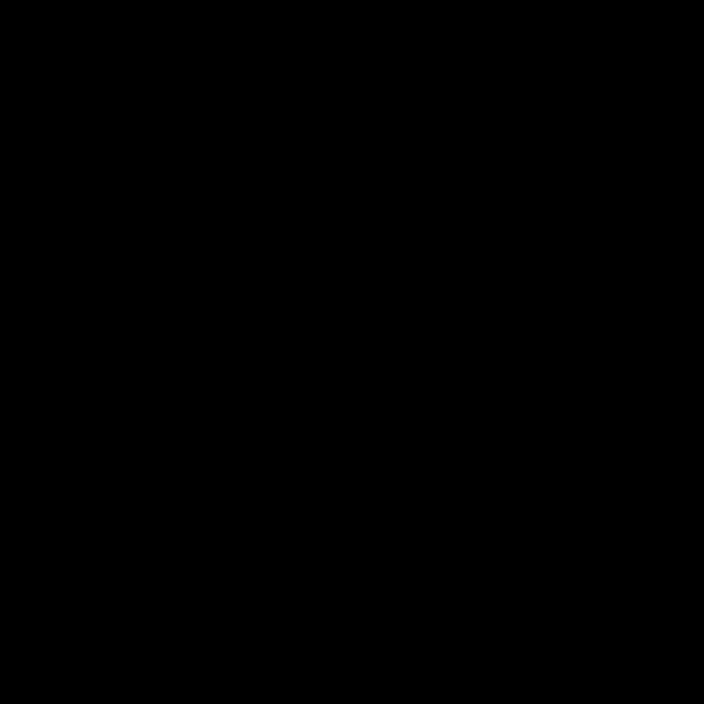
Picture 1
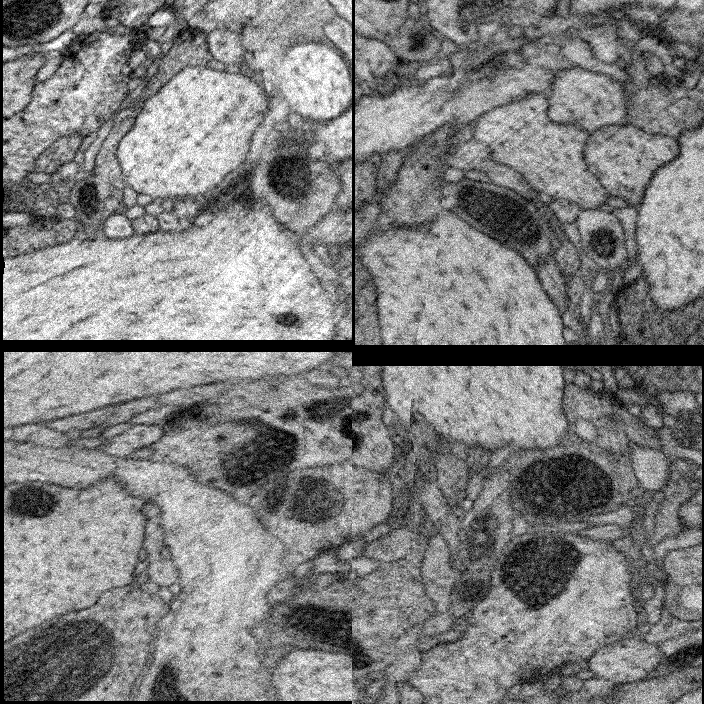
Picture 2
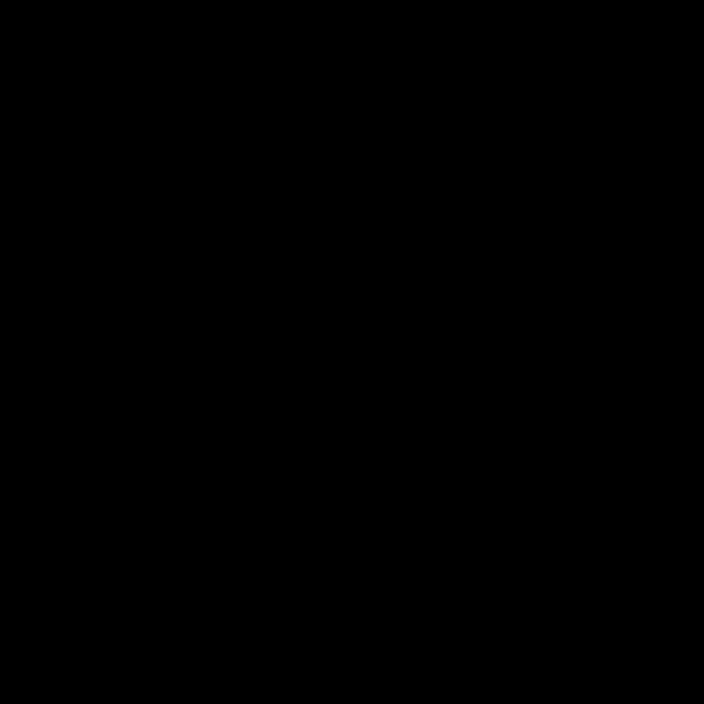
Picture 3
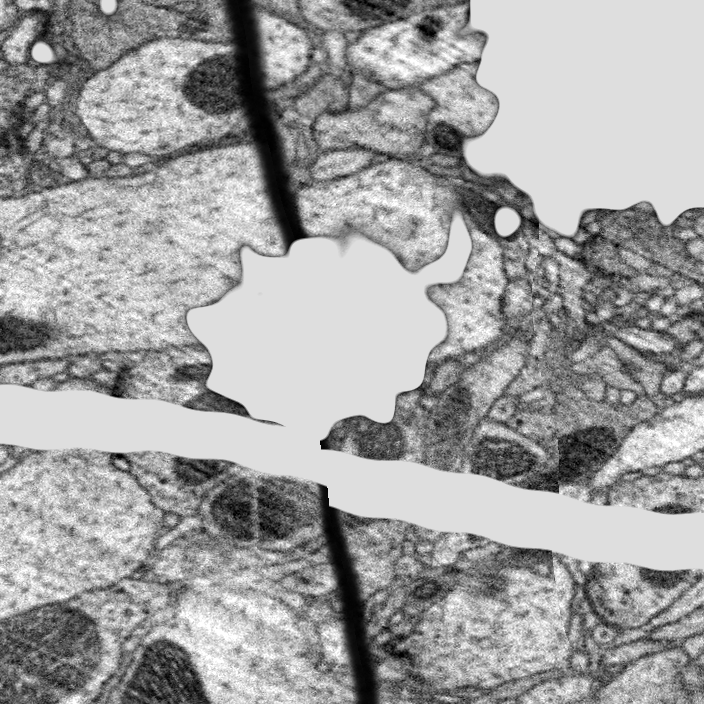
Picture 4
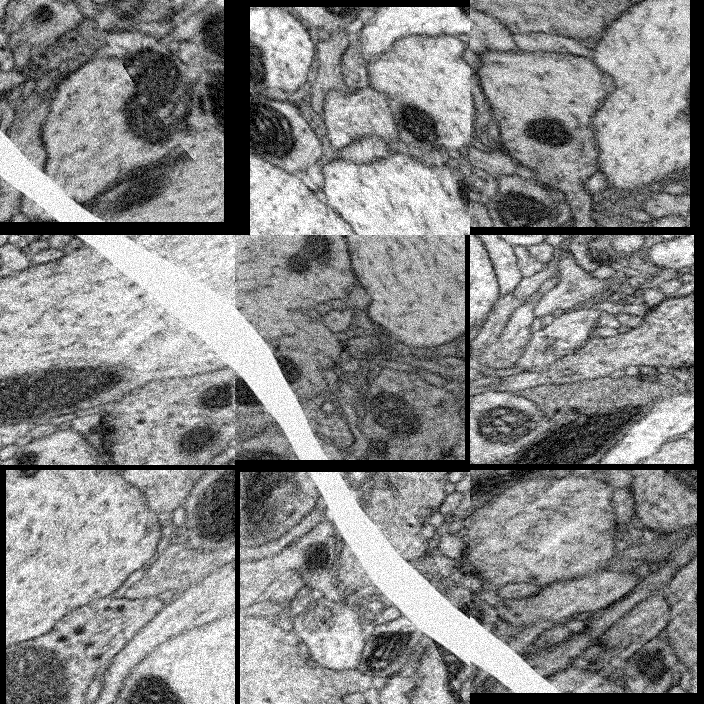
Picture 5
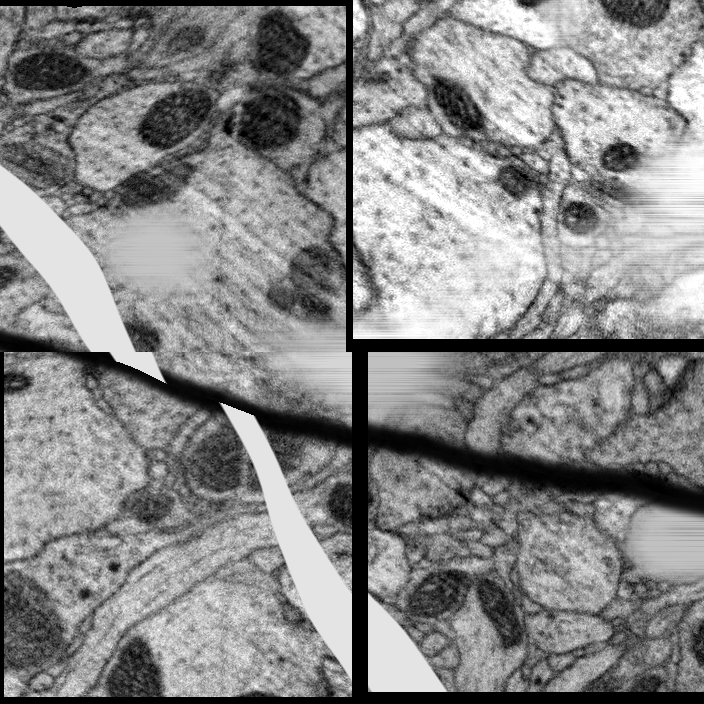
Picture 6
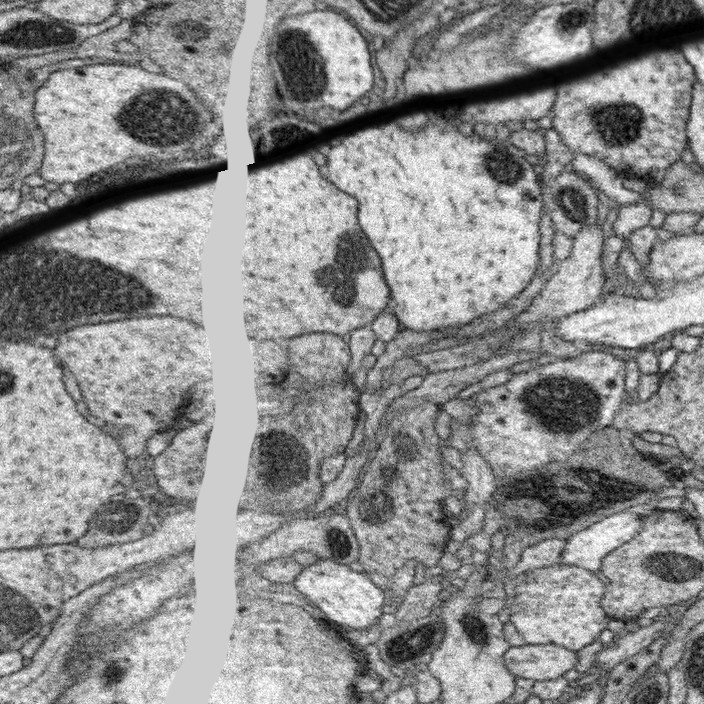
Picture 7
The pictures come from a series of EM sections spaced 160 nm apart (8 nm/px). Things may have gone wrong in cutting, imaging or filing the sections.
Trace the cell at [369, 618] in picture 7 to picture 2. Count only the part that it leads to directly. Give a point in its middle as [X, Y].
[323, 683]

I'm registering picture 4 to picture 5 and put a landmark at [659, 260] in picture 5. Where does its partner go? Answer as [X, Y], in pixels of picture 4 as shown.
[672, 271]

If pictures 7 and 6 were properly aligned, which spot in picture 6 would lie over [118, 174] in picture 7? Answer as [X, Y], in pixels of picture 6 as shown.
[138, 174]

